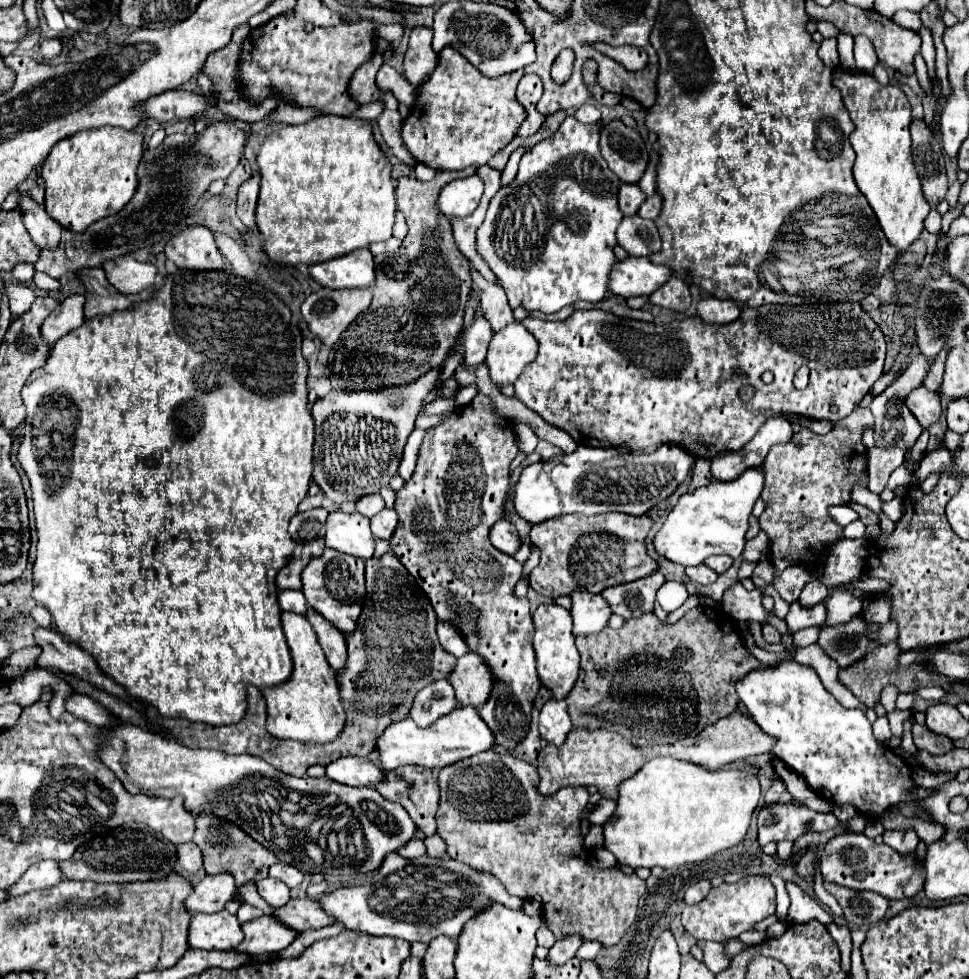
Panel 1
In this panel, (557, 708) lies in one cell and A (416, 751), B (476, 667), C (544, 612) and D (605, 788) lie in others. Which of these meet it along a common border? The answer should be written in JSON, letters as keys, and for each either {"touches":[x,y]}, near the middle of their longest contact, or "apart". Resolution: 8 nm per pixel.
{"A":"apart","B":"apart","C":{"touches":[558,699]},"D":{"touches":[561,743]}}

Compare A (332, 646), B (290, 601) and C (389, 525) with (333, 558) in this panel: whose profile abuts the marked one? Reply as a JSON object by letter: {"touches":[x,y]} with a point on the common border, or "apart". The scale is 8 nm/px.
{"A":{"touches":[325,618]},"B":{"touches":[304,596]},"C":"apart"}

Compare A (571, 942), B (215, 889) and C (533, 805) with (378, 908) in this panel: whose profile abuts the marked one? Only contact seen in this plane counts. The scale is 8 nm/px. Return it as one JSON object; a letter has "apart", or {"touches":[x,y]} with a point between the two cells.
{"A":"apart","B":"apart","C":{"touches":[489,872]}}

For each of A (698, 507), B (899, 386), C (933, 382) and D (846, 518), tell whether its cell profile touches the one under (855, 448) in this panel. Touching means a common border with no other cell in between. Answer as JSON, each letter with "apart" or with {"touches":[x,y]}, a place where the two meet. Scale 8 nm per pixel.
{"A":{"touches":[764,481]},"B":{"touches":[872,414]},"C":"apart","D":{"touches":[833,517]}}

